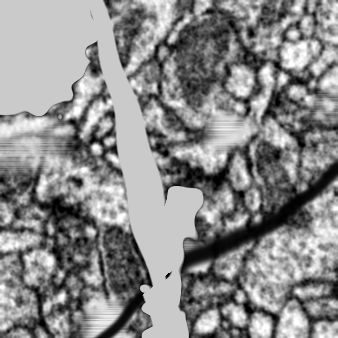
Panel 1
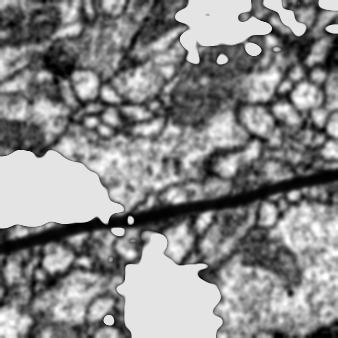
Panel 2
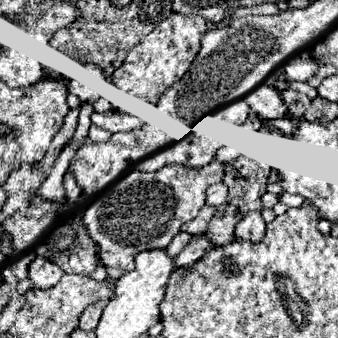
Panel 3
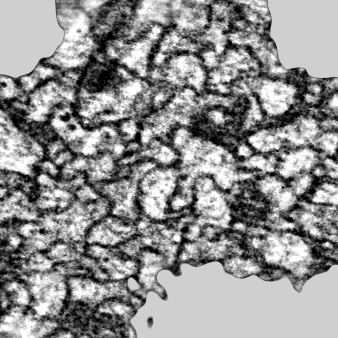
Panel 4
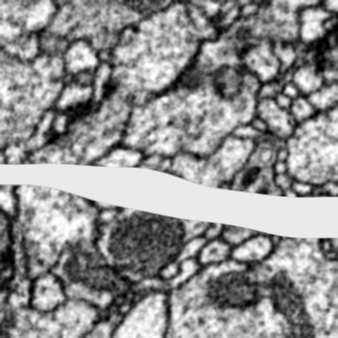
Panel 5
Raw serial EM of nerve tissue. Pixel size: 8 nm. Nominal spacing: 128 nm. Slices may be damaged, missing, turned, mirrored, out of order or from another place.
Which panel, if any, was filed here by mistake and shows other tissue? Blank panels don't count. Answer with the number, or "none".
4

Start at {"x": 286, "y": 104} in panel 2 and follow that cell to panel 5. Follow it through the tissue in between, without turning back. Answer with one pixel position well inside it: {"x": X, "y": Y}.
{"x": 260, "y": 60}

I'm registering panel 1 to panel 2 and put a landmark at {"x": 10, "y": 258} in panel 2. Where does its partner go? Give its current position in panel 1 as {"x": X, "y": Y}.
{"x": 51, "y": 322}

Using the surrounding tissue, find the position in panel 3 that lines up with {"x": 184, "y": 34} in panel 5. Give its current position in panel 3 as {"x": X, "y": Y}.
{"x": 194, "y": 42}

